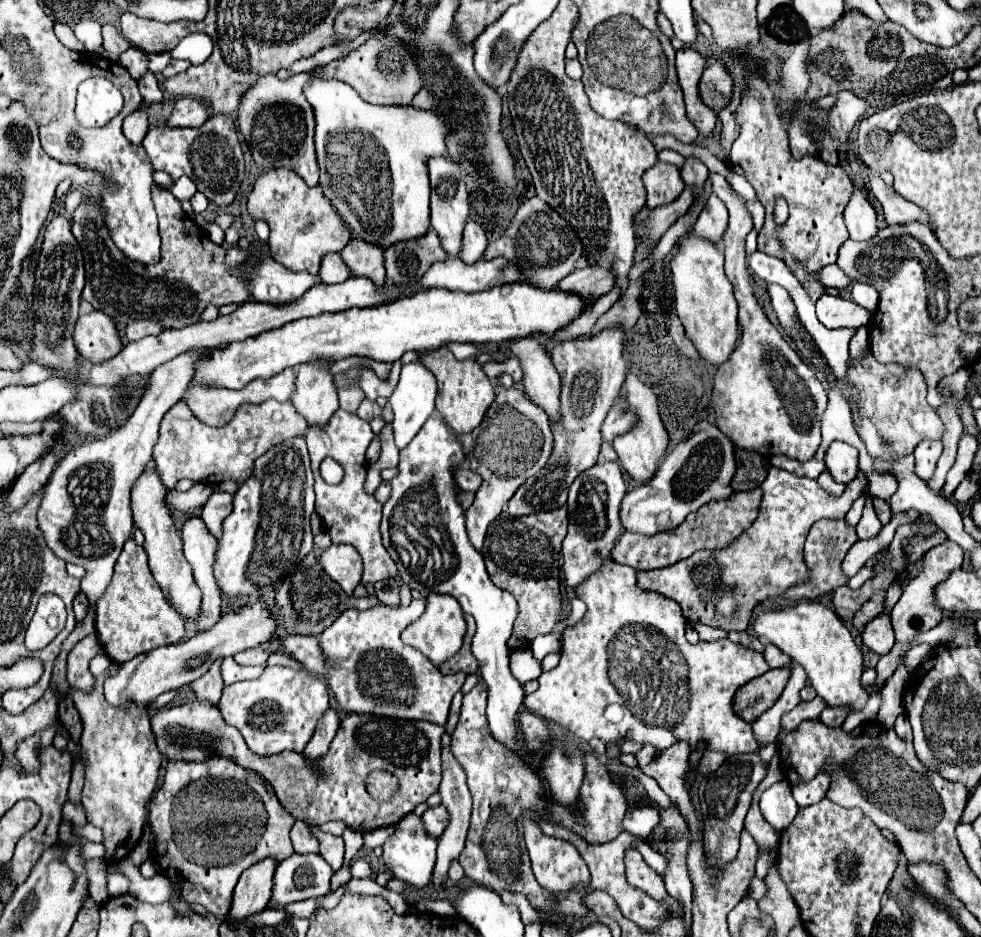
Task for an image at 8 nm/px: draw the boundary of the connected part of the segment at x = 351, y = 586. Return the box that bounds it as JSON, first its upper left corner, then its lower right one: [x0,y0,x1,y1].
[320,545,362,595]

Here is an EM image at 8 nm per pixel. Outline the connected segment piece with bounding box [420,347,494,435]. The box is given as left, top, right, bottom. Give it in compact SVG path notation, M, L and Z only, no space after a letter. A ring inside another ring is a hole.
M440 347L424 357L420 361L434 373L438 381L438 397L436 397L436 411L442 415L446 425L456 433L464 435L474 431L480 421L484 419L484 413L488 411L490 403L494 401L494 387L486 373L482 371L480 363L476 359L464 359L458 361L446 347Z

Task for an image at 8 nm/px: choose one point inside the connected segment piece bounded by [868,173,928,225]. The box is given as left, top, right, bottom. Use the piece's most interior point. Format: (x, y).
(897, 210)

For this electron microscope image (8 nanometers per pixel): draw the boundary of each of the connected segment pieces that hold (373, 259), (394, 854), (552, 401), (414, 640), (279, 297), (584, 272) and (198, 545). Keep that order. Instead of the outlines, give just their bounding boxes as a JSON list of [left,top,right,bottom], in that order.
[[340,239,384,285],[382,813,438,887],[508,337,560,421],[402,593,466,667],[226,247,320,305],[560,265,616,305],[182,517,222,631]]

